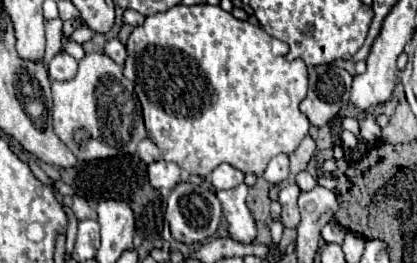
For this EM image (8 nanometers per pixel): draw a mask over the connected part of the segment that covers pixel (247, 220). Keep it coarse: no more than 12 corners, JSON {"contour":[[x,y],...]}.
{"contour":[[248,184],[216,192],[228,232],[250,244],[256,222],[244,202]]}

